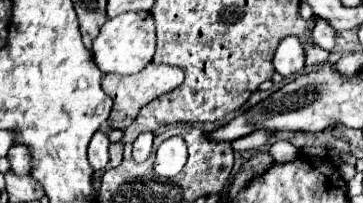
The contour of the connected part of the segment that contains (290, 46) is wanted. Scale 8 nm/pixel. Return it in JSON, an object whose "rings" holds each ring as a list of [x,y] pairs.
{"rings":[[[288,36],[280,40],[278,50],[274,54],[274,68],[282,76],[292,76],[304,70],[304,44],[296,36]]]}

